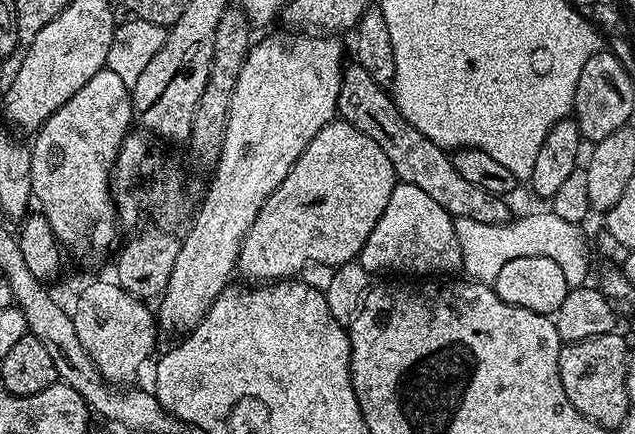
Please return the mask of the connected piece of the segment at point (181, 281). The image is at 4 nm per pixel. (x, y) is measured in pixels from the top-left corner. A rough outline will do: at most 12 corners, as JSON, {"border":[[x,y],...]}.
{"border":[[335,36],[263,38],[157,322],[189,332],[337,114]]}

